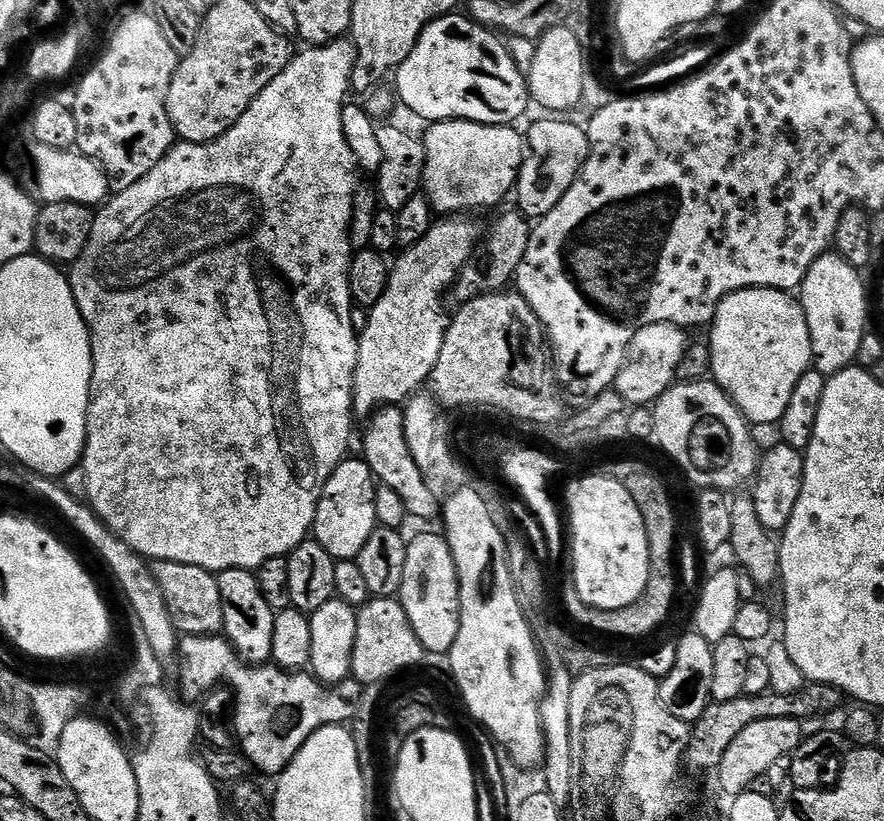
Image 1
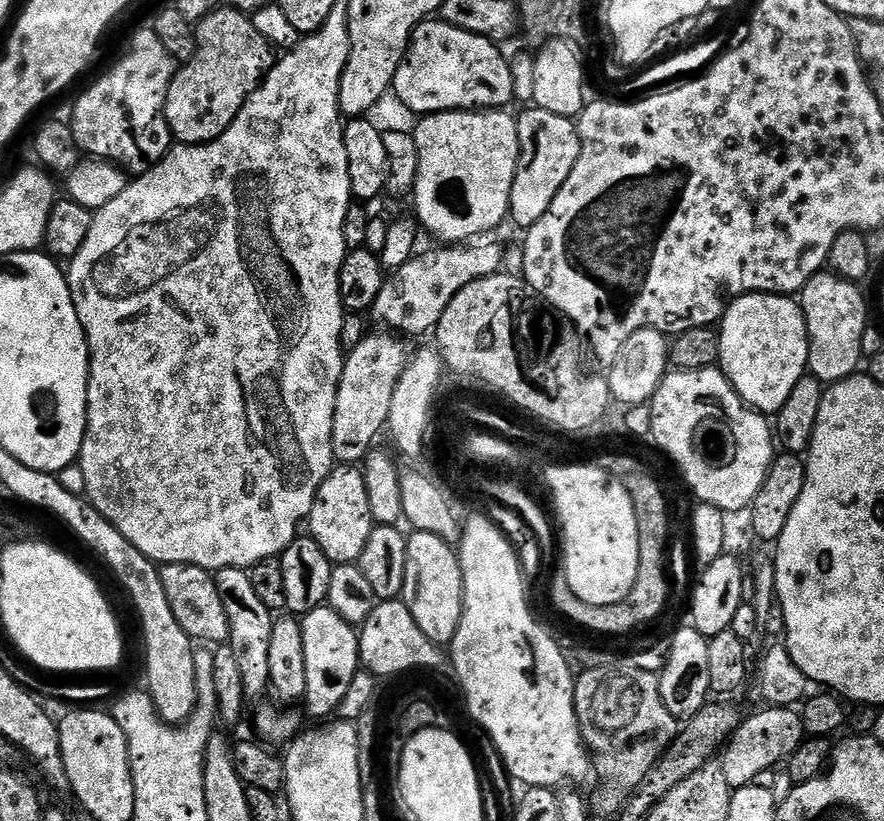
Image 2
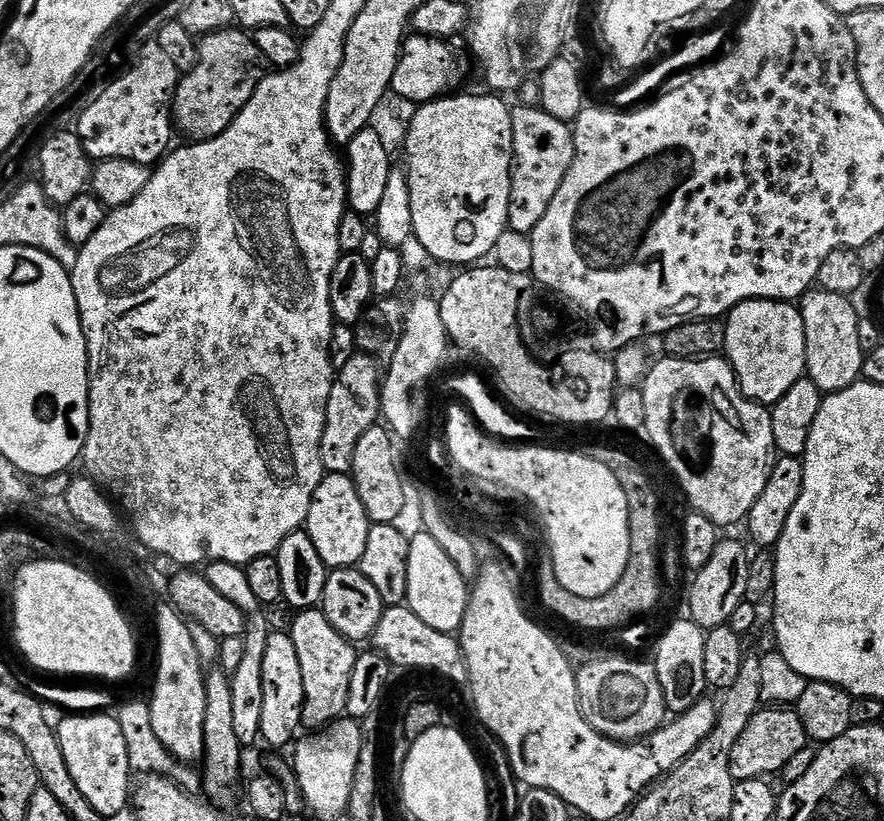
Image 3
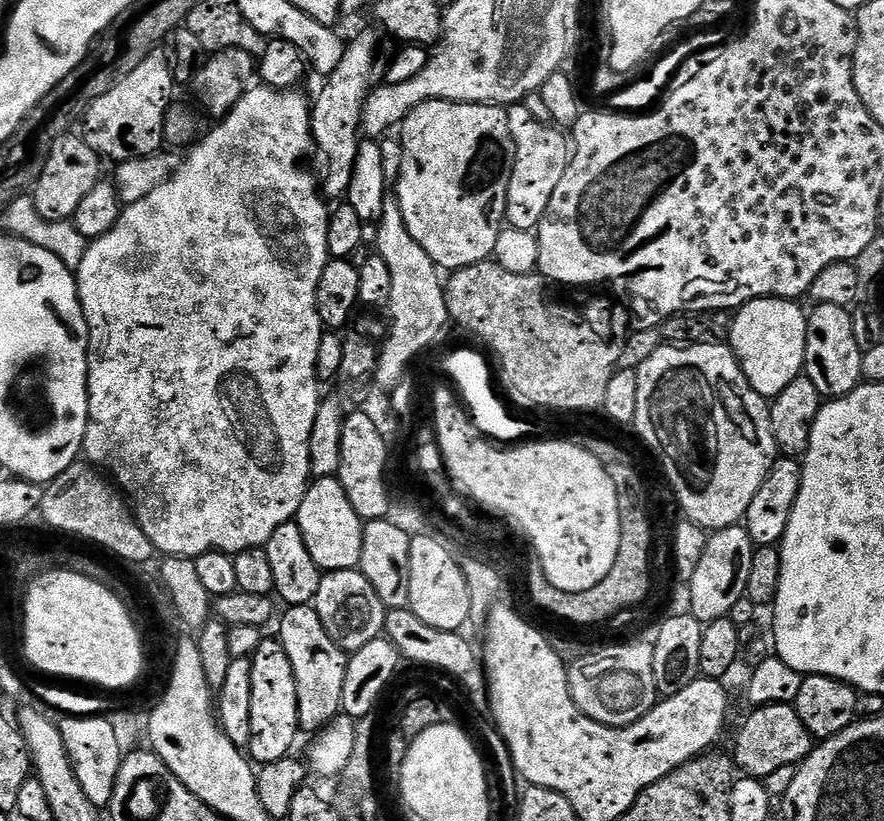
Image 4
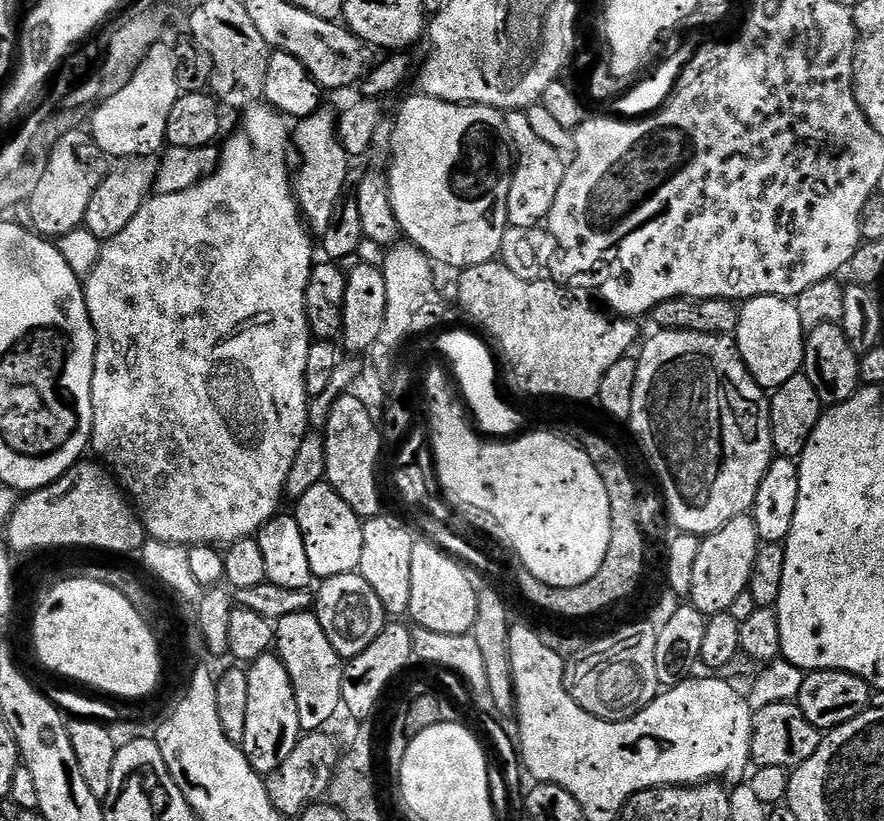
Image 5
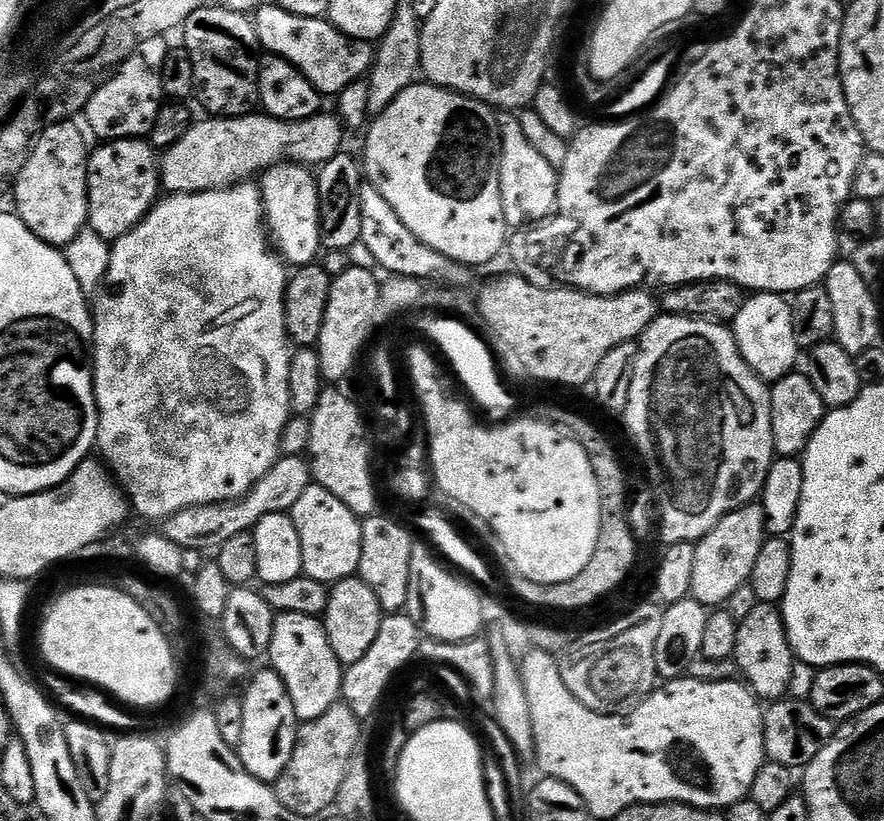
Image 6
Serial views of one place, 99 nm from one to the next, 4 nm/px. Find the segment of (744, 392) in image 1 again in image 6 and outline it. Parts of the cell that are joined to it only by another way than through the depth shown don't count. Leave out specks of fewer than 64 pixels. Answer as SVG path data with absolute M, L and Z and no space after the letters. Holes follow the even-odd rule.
M758 292L749 295L734 321L736 345L744 361L765 382L775 382L797 367L792 305L783 295Z

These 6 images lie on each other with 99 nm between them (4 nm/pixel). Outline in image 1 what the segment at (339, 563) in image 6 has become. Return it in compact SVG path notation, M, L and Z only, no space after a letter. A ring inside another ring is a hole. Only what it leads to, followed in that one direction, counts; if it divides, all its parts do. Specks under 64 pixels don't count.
M346 458L330 474L320 495L311 535L335 560L353 560L362 554L362 546L370 542L370 534L376 529L376 475L363 458Z

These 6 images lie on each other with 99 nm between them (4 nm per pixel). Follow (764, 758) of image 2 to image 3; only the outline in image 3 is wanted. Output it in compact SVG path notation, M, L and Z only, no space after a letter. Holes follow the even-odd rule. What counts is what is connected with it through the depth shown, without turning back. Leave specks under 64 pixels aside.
M768 706L750 718L750 726L738 738L730 753L730 774L737 780L759 780L783 773L786 762L798 754L798 750L809 747L810 741L798 714L784 706Z

